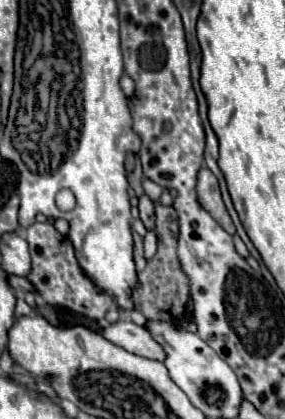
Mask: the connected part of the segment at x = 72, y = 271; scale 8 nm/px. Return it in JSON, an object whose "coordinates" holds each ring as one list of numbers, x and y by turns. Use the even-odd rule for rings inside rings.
{"coordinates":[[45,222,45,224,31,224,27,230,25,230,25,240,29,244,29,252,31,252,31,258,33,258,33,270,31,274,27,276,35,288,41,292,41,298,47,302,47,304,53,304,53,306,65,306,85,318,91,318,91,320,103,320,109,304,113,302,107,294,99,292,93,282,81,272,77,260,75,260,75,254,73,254,73,246,71,242,67,240,67,252,63,248,63,242,65,242,65,236,59,234,53,224]]}

